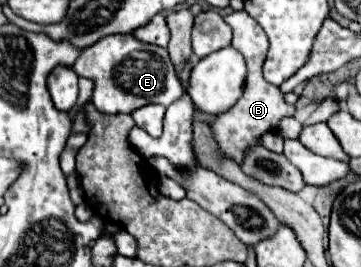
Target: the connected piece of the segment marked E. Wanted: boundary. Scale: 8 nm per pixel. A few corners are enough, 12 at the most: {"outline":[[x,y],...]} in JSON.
{"outline":[[105,36],[73,64],[99,112],[183,96],[167,50]]}

